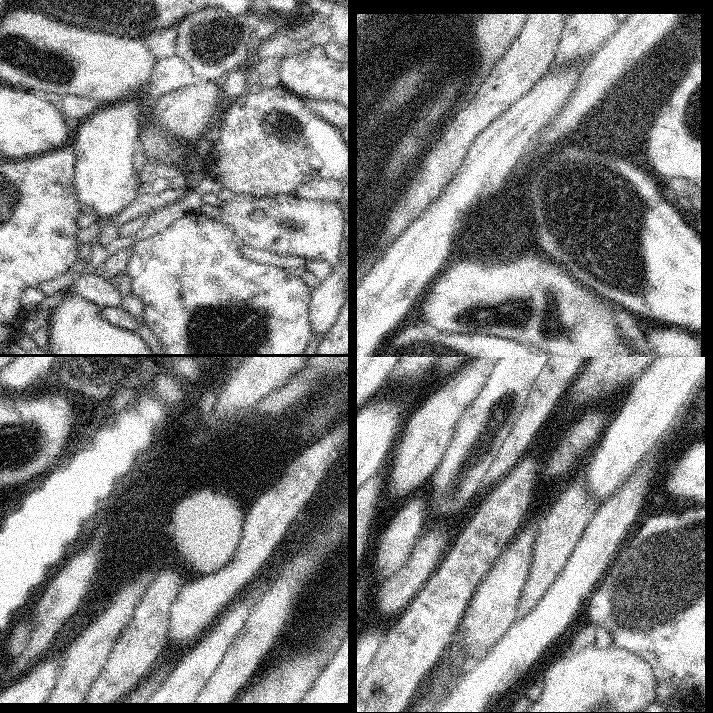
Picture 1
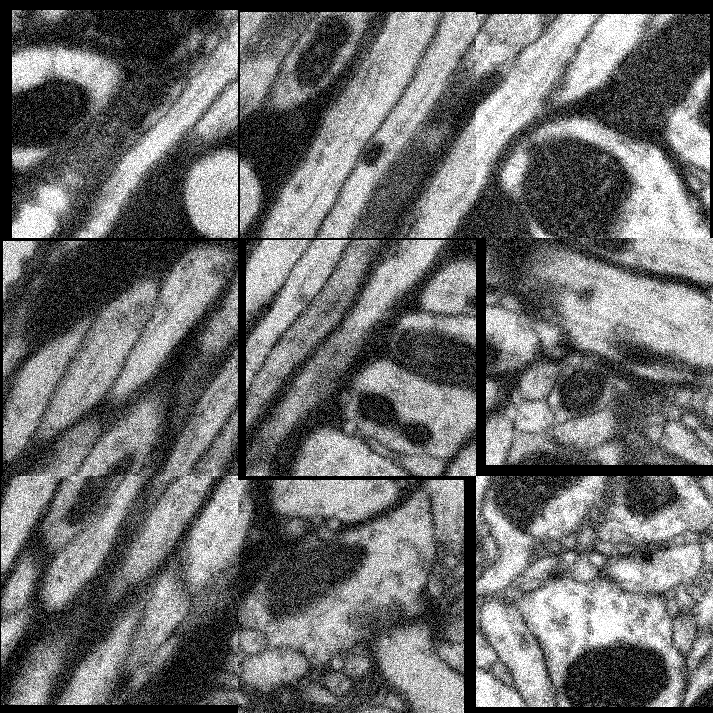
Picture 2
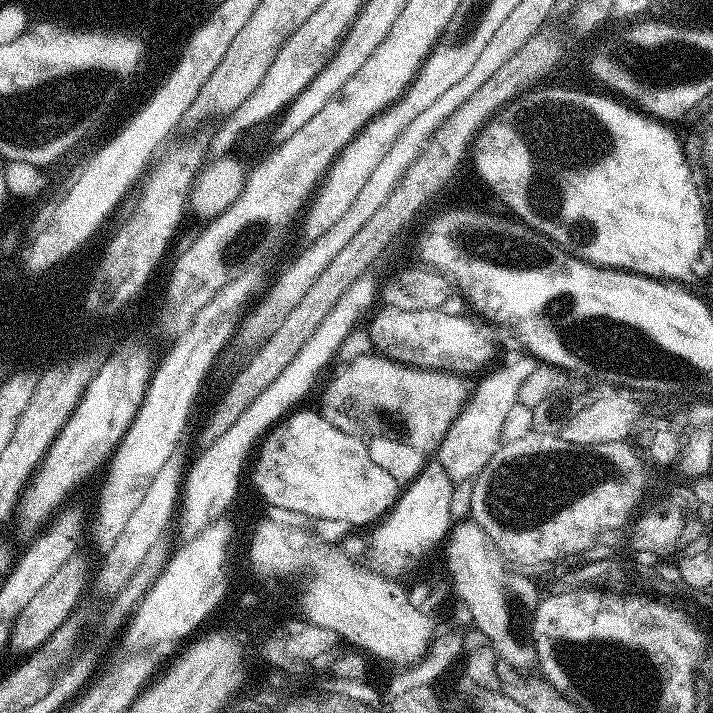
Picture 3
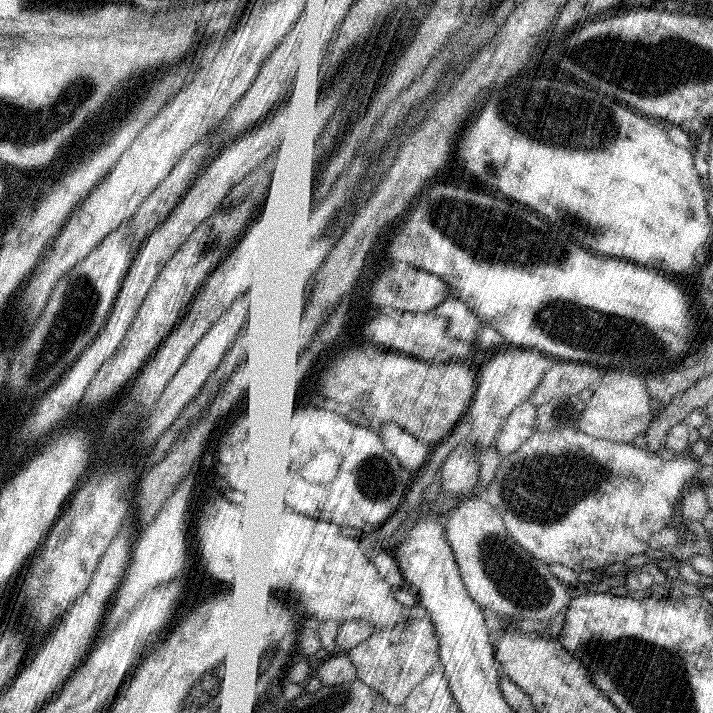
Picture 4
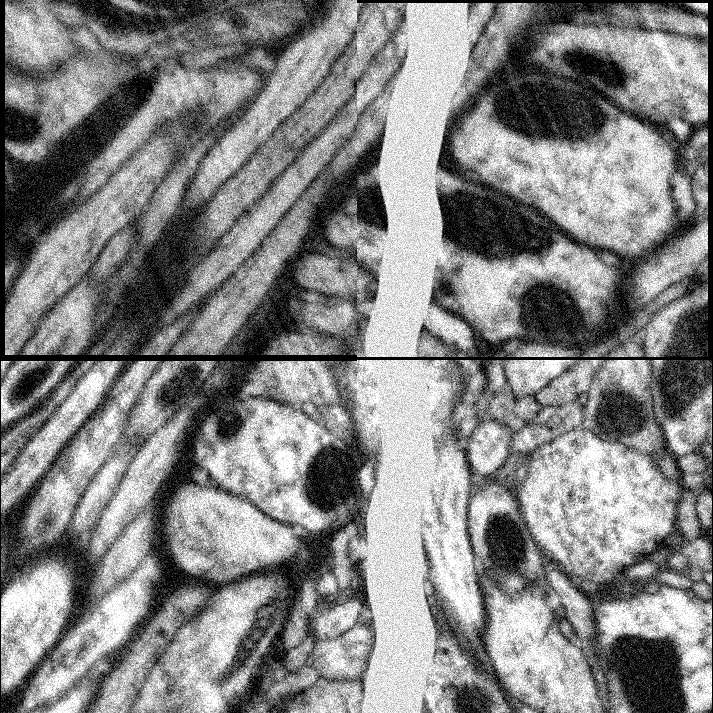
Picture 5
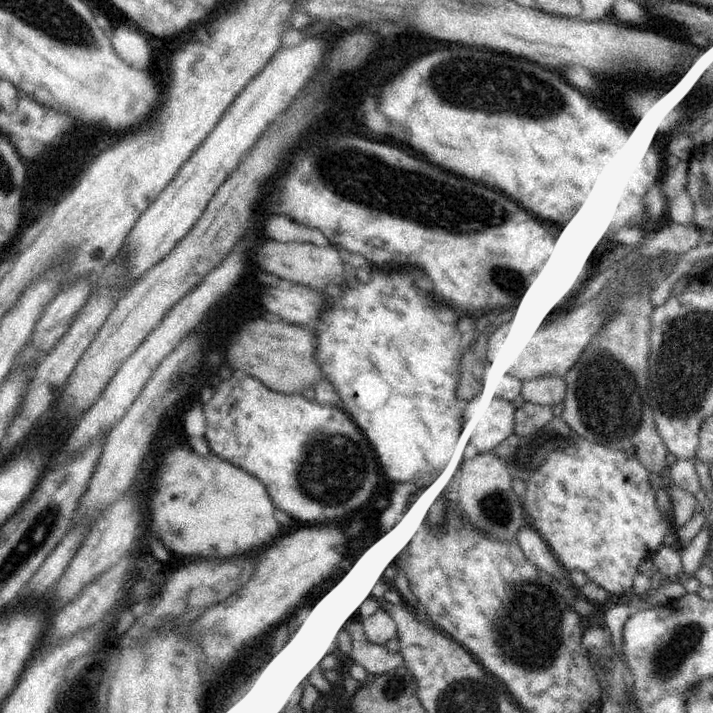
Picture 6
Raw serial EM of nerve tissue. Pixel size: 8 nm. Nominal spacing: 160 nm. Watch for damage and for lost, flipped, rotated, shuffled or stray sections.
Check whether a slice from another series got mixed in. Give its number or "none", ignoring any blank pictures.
none

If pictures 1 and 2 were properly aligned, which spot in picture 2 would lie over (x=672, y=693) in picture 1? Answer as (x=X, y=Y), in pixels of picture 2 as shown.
(x=312, y=699)

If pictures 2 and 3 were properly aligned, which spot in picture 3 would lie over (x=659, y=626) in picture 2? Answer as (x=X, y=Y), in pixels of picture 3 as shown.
(x=660, y=632)

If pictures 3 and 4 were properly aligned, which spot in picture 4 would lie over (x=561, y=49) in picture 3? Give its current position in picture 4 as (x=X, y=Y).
(x=566, y=50)

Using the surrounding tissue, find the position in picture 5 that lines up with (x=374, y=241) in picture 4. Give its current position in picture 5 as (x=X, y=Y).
(x=339, y=235)

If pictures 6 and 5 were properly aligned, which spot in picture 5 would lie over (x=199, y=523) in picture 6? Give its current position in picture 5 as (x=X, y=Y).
(x=195, y=535)

